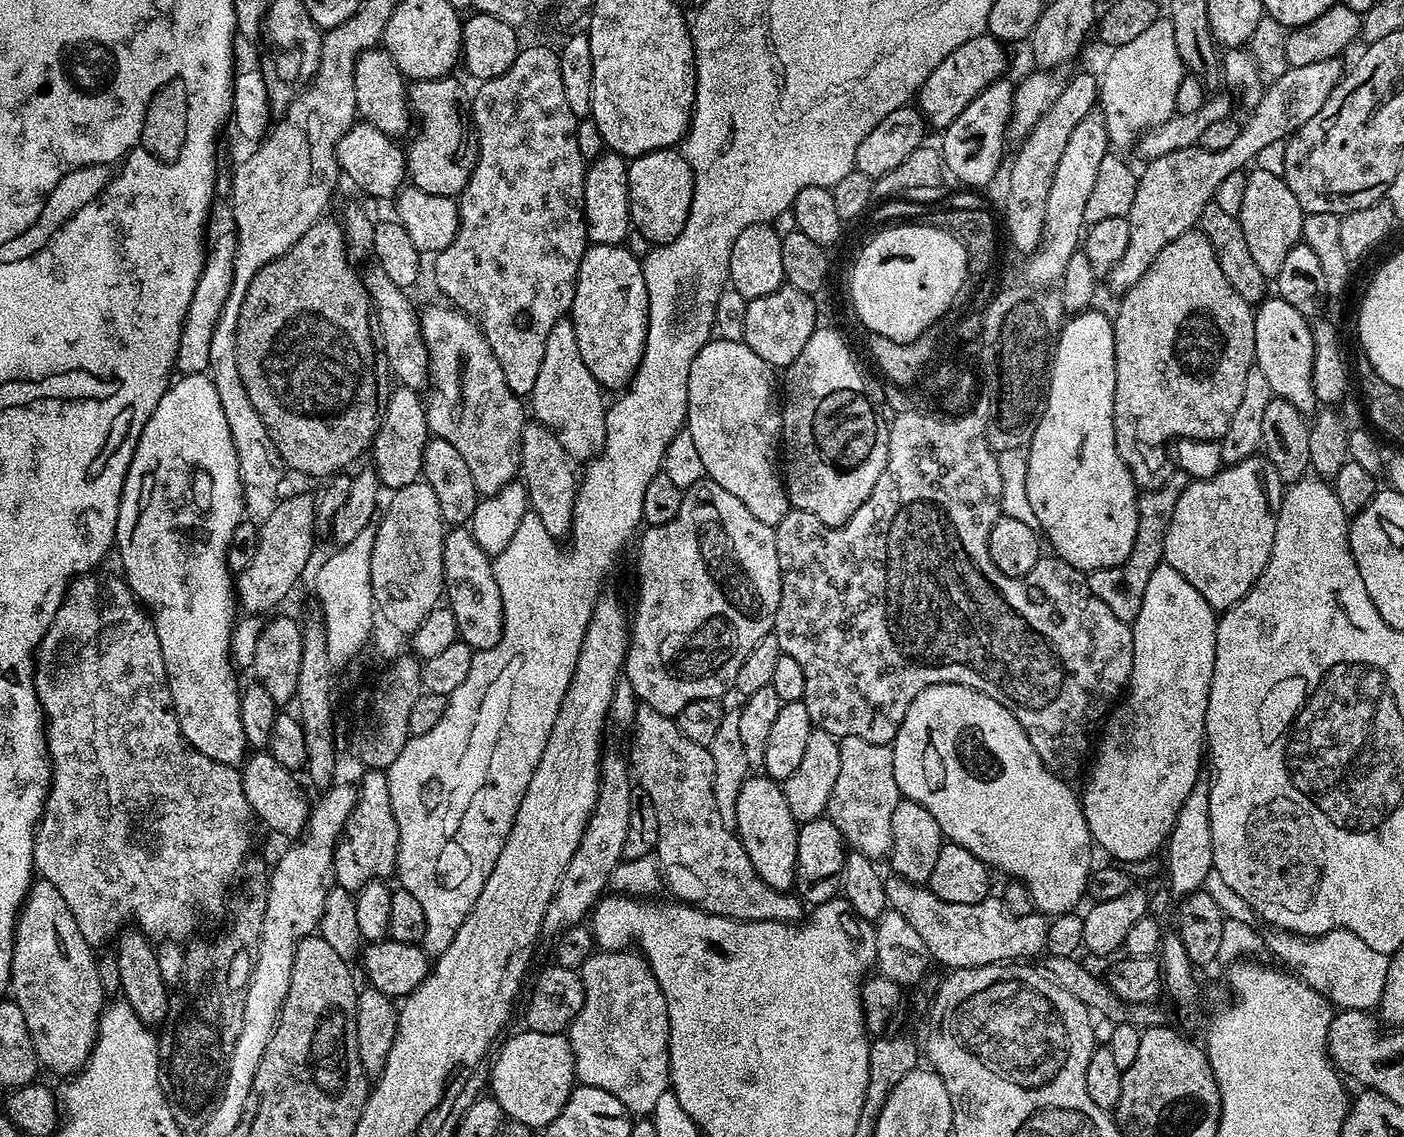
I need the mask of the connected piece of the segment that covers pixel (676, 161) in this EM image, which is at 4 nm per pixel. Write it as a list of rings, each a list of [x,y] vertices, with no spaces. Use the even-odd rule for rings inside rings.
[[[659,148],[653,152],[647,152],[641,156],[635,157],[628,166],[628,201],[630,202],[630,218],[632,219],[631,227],[644,240],[649,240],[649,245],[669,244],[674,242],[674,238],[678,238],[678,234],[682,234],[682,230],[686,226],[686,218],[690,214],[690,202],[694,198],[694,174],[690,162],[686,162],[683,151],[676,148]]]

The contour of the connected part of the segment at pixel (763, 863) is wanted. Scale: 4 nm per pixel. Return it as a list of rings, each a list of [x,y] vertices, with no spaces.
[[[763,774],[749,775],[742,786],[736,803],[736,826],[739,836],[758,878],[766,886],[774,886],[779,892],[792,892],[796,883],[796,859],[798,858],[798,822],[786,806],[786,794],[775,780]]]

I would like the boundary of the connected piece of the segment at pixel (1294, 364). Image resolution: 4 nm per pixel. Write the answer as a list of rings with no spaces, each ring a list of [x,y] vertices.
[[[1264,298],[1255,305],[1256,325],[1254,326],[1255,367],[1266,374],[1273,396],[1286,398],[1290,406],[1299,412],[1312,414],[1317,411],[1318,401],[1312,381],[1314,366],[1314,338],[1309,317],[1303,316],[1290,302],[1279,298]]]

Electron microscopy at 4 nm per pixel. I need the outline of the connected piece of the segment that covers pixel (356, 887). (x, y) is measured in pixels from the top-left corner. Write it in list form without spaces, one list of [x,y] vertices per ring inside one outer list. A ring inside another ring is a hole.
[[[368,770],[358,783],[356,805],[346,818],[344,832],[336,843],[335,883],[347,892],[361,892],[371,880],[389,879],[396,870],[398,858],[398,822],[394,822],[394,806],[390,806],[388,774],[384,770]]]

